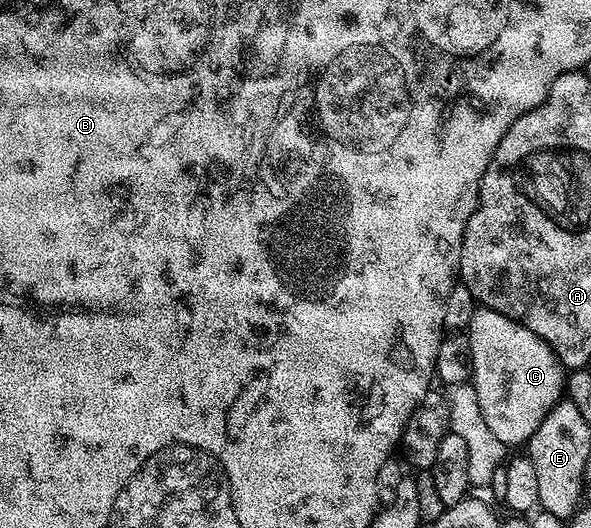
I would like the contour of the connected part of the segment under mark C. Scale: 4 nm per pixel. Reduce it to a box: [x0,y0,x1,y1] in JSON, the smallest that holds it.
[467,308,566,448]

